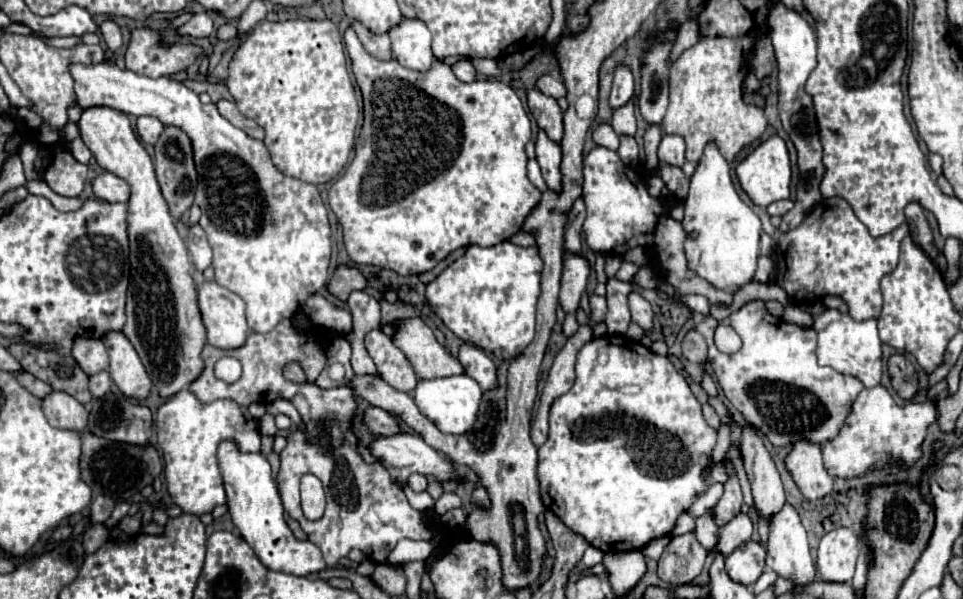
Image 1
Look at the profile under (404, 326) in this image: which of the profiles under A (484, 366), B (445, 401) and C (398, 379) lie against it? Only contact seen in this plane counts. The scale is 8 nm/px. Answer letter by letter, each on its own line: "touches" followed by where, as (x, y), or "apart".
A: touches (460, 363)
B: touches (439, 377)
C: touches (406, 358)

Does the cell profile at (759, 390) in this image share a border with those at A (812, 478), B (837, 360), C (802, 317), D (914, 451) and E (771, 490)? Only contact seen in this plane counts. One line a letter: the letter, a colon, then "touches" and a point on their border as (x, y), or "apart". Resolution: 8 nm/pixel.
A: touches (806, 439)
B: touches (830, 366)
C: touches (795, 323)
D: touches (845, 419)
E: touches (756, 429)

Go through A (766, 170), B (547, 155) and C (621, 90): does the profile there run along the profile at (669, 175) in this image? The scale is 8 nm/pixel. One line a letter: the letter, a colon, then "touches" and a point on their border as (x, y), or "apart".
A: apart
B: apart
C: apart

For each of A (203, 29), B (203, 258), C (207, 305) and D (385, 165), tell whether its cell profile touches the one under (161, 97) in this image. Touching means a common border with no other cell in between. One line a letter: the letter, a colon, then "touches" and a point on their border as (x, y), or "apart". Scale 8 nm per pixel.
A: apart
B: touches (208, 242)
C: touches (239, 296)
D: touches (327, 207)

